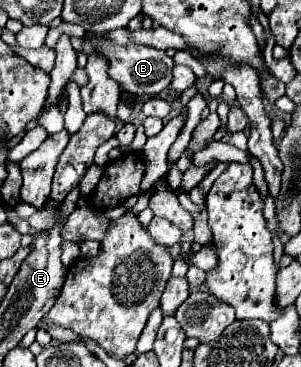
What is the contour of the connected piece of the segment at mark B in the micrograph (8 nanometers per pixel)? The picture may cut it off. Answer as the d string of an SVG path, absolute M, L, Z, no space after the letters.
M104 46L104 56L112 62L110 74L120 84L122 90L132 92L136 96L158 96L164 92L172 82L172 68L174 60L164 52L150 46Z

